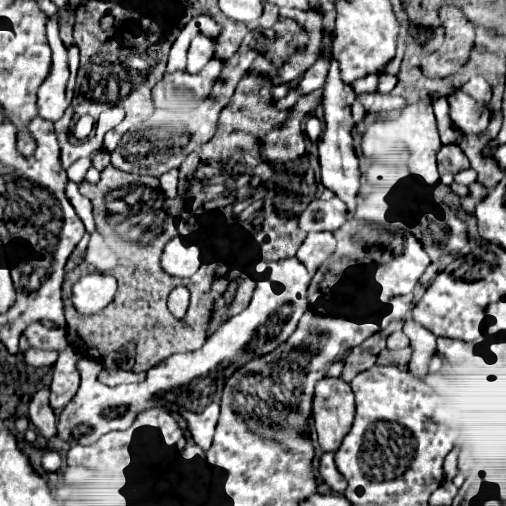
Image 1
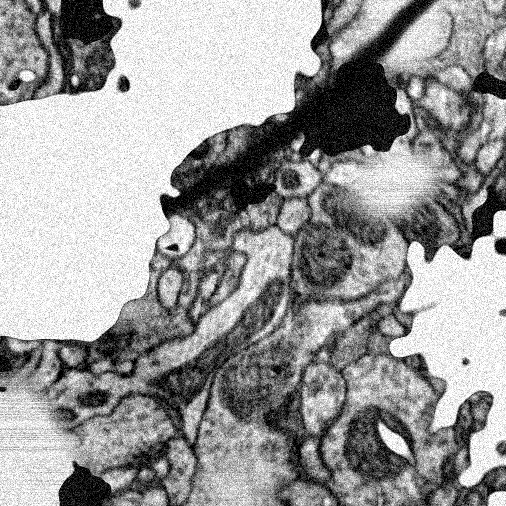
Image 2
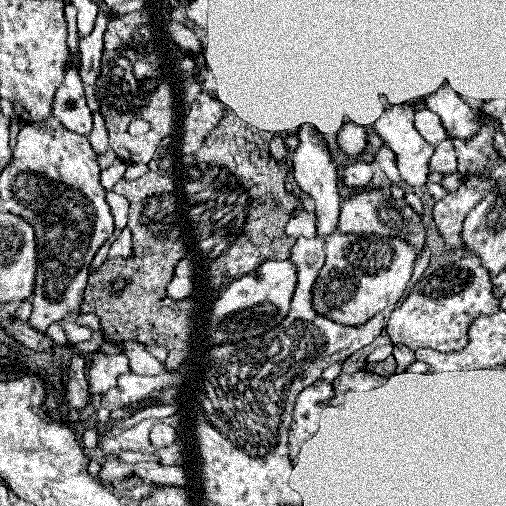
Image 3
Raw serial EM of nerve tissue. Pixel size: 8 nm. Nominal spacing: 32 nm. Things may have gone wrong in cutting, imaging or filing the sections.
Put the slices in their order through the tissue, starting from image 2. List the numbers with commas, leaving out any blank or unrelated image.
2, 1, 3

